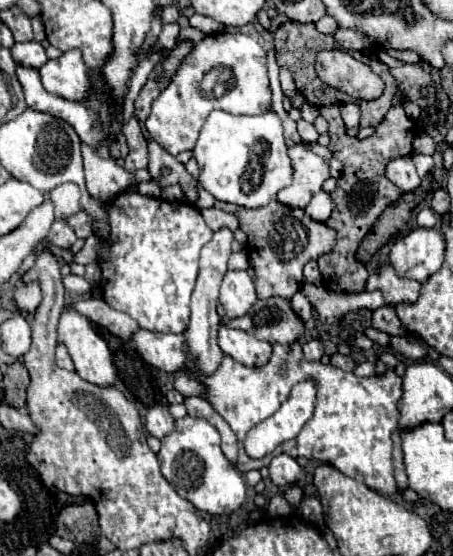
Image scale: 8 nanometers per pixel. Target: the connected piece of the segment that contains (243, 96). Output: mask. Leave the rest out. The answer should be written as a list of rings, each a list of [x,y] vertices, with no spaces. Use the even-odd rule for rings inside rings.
[[[217,32],[217,34],[205,36],[195,46],[195,50],[191,50],[191,54],[185,58],[183,66],[177,70],[171,84],[153,102],[145,128],[149,132],[149,138],[159,142],[171,156],[177,156],[183,150],[195,148],[197,134],[201,126],[205,124],[205,118],[209,116],[209,112],[215,108],[231,112],[231,114],[253,114],[253,116],[271,112],[273,104],[271,104],[271,88],[269,88],[269,76],[267,76],[267,56],[257,40],[239,32],[235,34]]]

